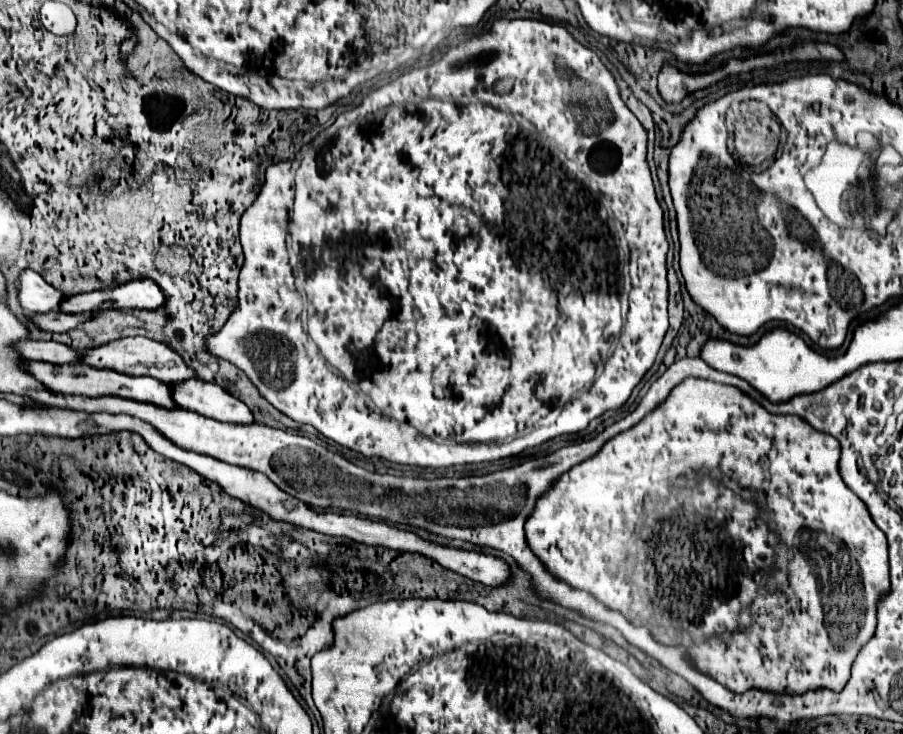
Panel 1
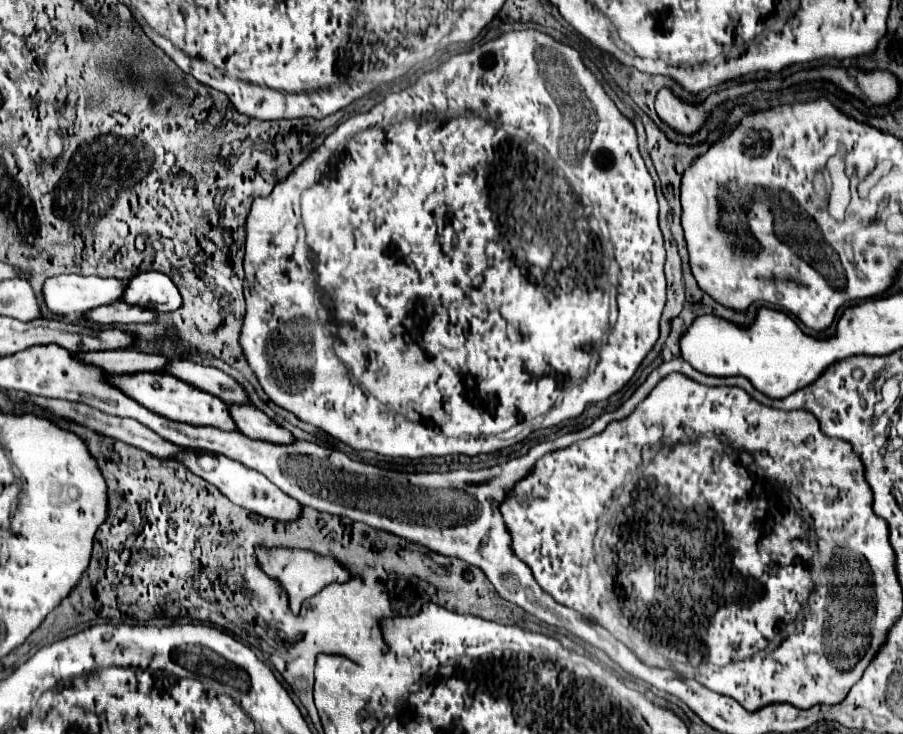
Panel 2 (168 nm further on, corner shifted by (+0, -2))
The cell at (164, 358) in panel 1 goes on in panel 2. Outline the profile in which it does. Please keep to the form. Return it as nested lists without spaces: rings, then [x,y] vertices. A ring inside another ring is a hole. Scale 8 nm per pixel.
[[[176,358],[176,360],[170,360],[162,372],[172,374],[178,380],[184,380],[188,384],[194,384],[194,388],[206,390],[206,392],[222,398],[224,402],[234,402],[234,404],[248,402],[244,388],[238,382],[234,382],[228,374],[224,374],[222,370],[202,366],[202,364],[196,364],[192,360]]]

